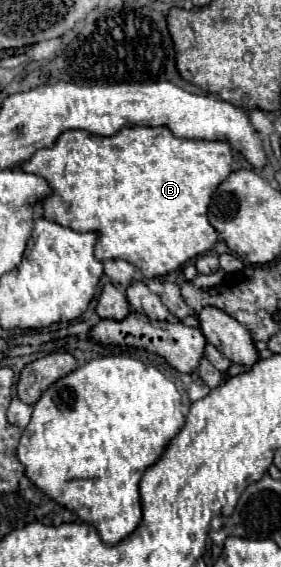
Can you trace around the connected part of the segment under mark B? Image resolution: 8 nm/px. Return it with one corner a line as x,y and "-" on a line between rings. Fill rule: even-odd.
124,127
120,129
116,135
112,137
100,137
100,135
92,135
88,131
64,131
56,143
48,149
40,149
36,151
28,161
20,163
18,167
26,173
34,173
38,177
44,177
46,183
50,185
52,193
44,199
40,199
40,205
44,209
44,219
48,221
54,221
62,227
70,227
74,231
80,231
80,233
96,233
98,235
98,241
94,245
94,257
98,261
106,261
106,259
124,259
128,263
132,263
136,269
140,269
140,273
146,277
146,279
156,279
156,277
162,277
162,275
168,275
172,271
176,271
178,267
182,267
186,261
210,251
216,243
216,237
218,233
214,231
214,227
208,223
206,219
206,211
208,211
208,203
210,203
210,197
214,193
214,189
230,175
230,163
232,163
232,149
228,143
224,141
192,141
192,139
176,139
168,129
164,127

